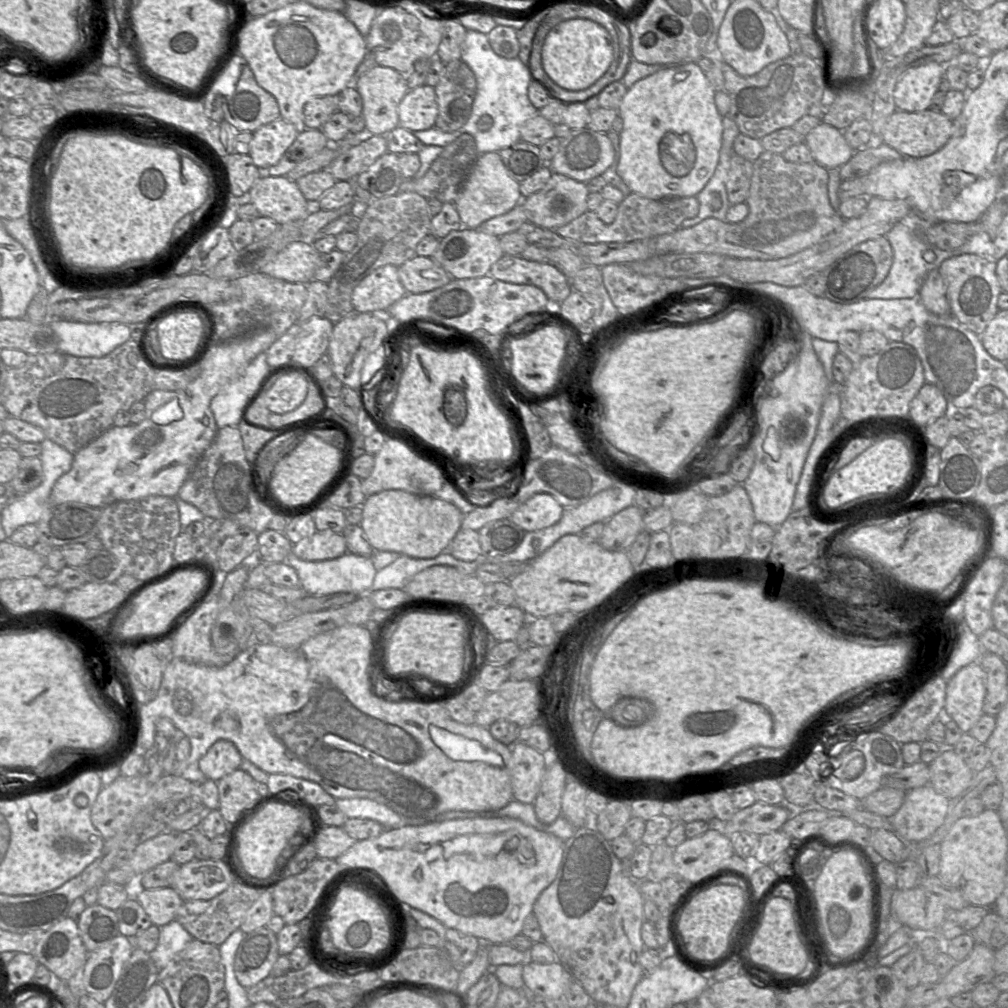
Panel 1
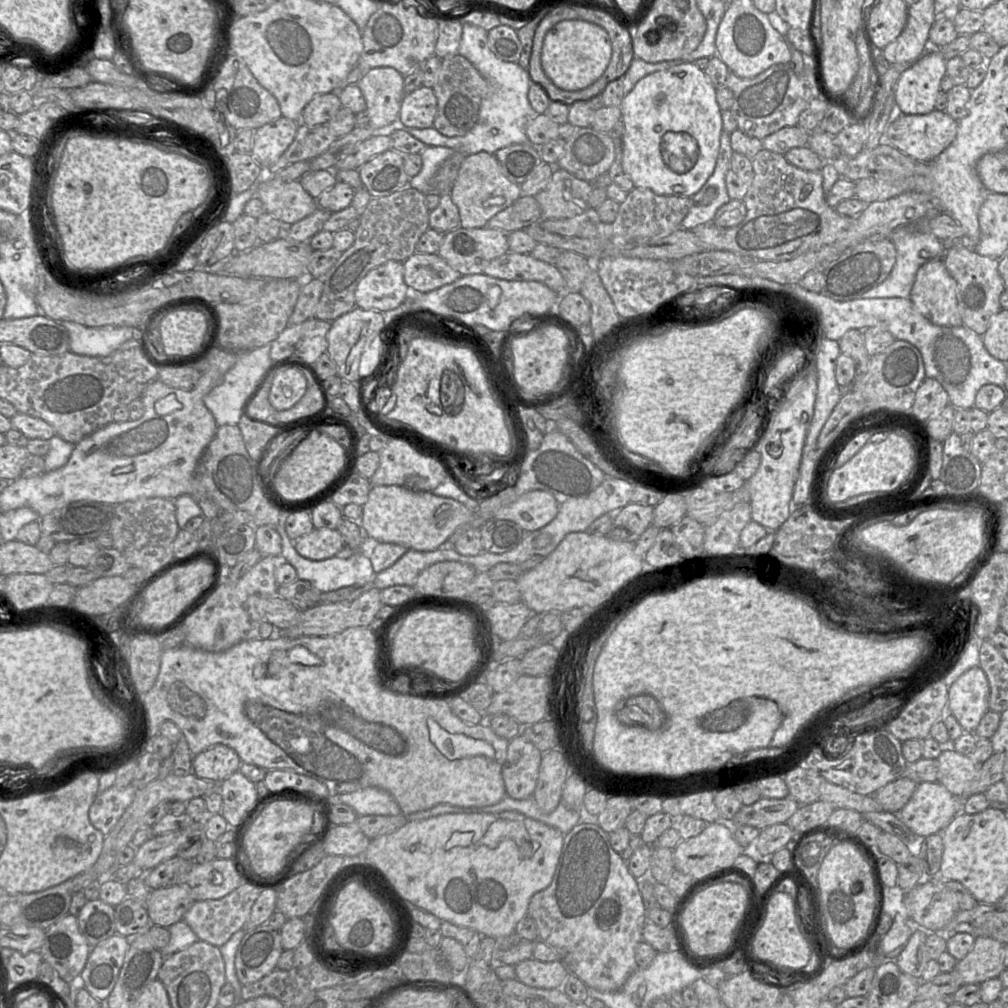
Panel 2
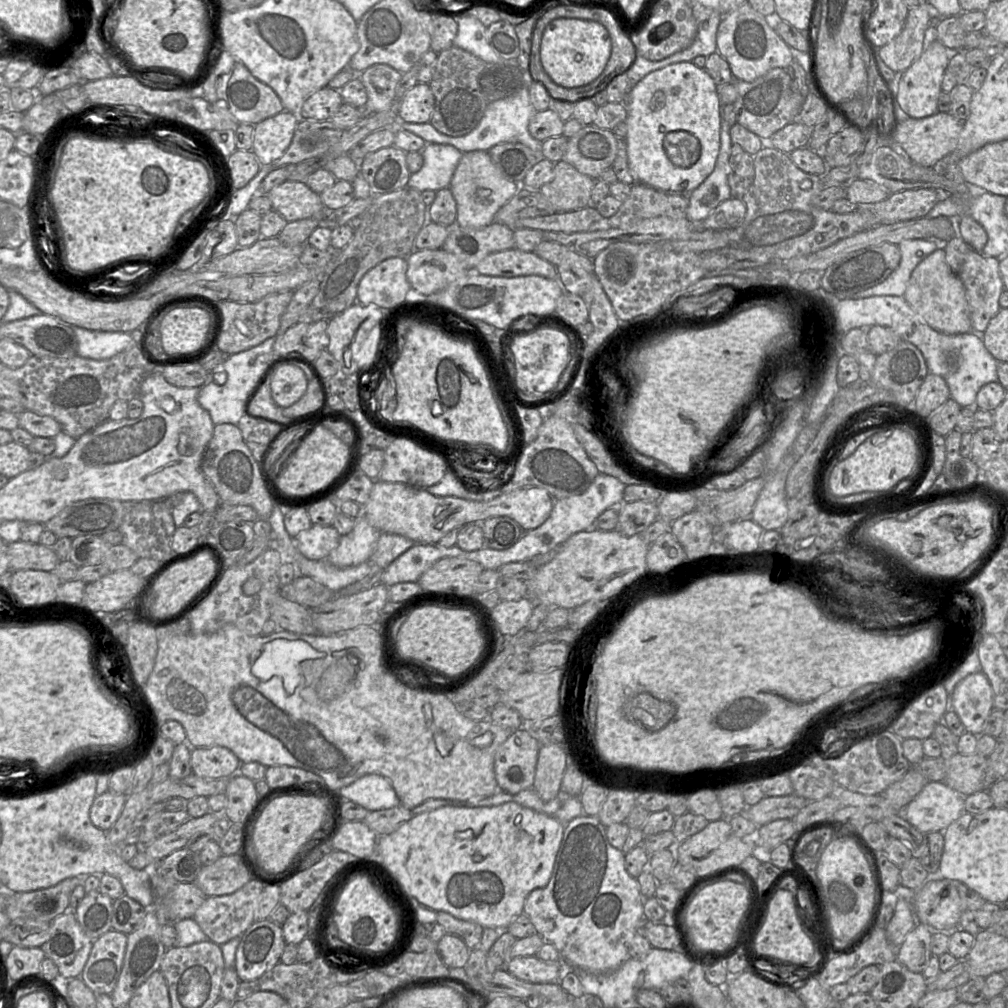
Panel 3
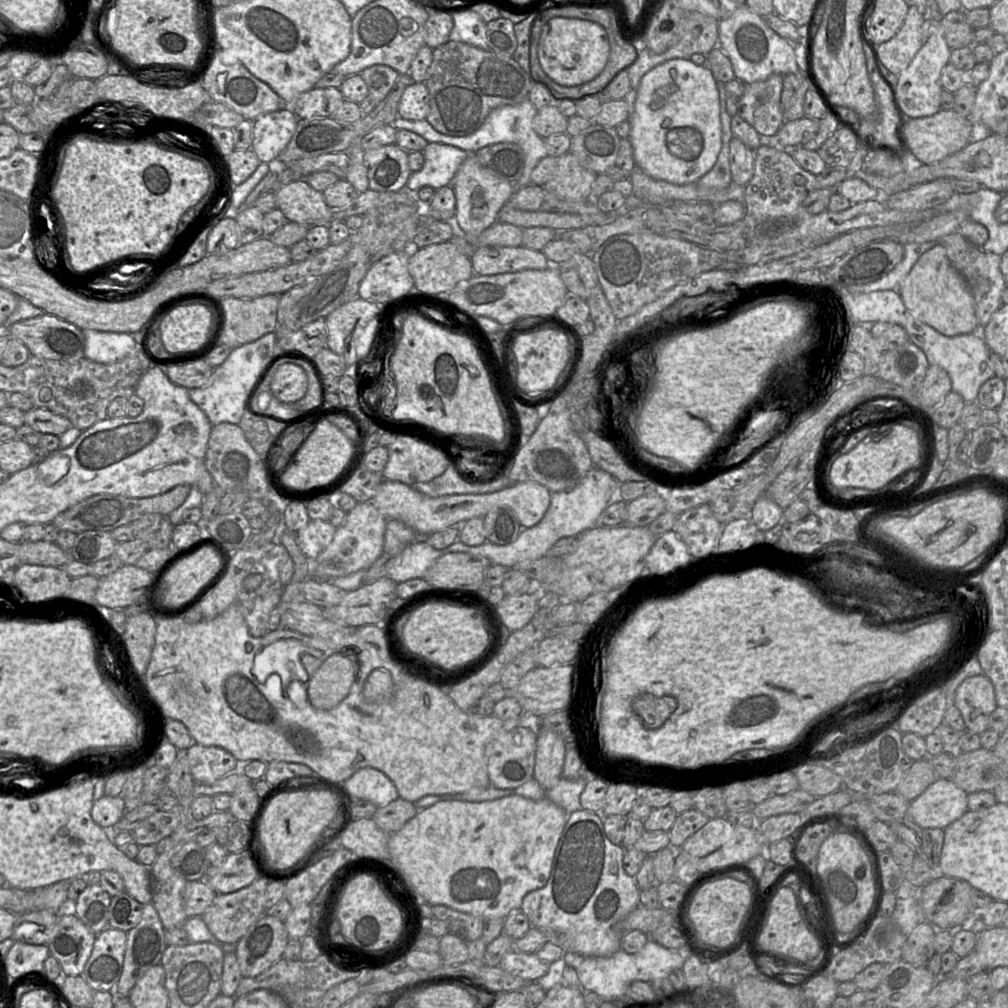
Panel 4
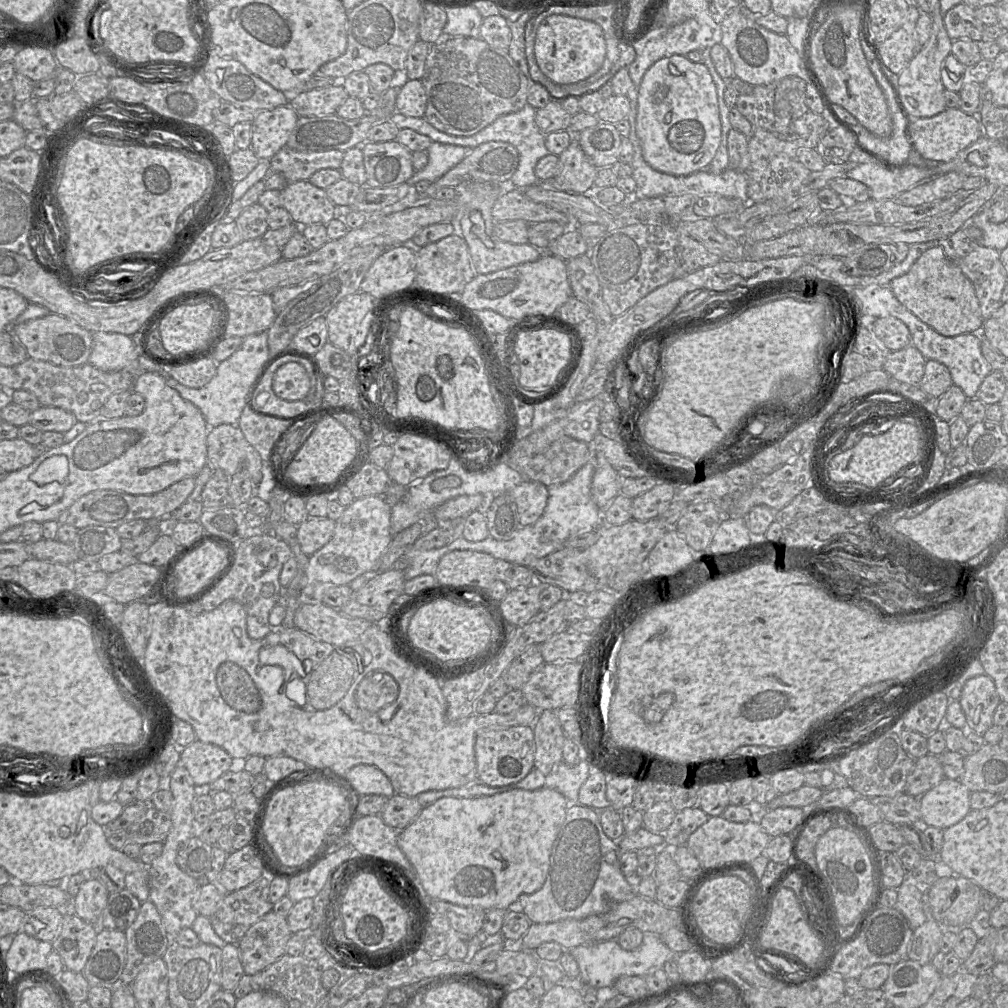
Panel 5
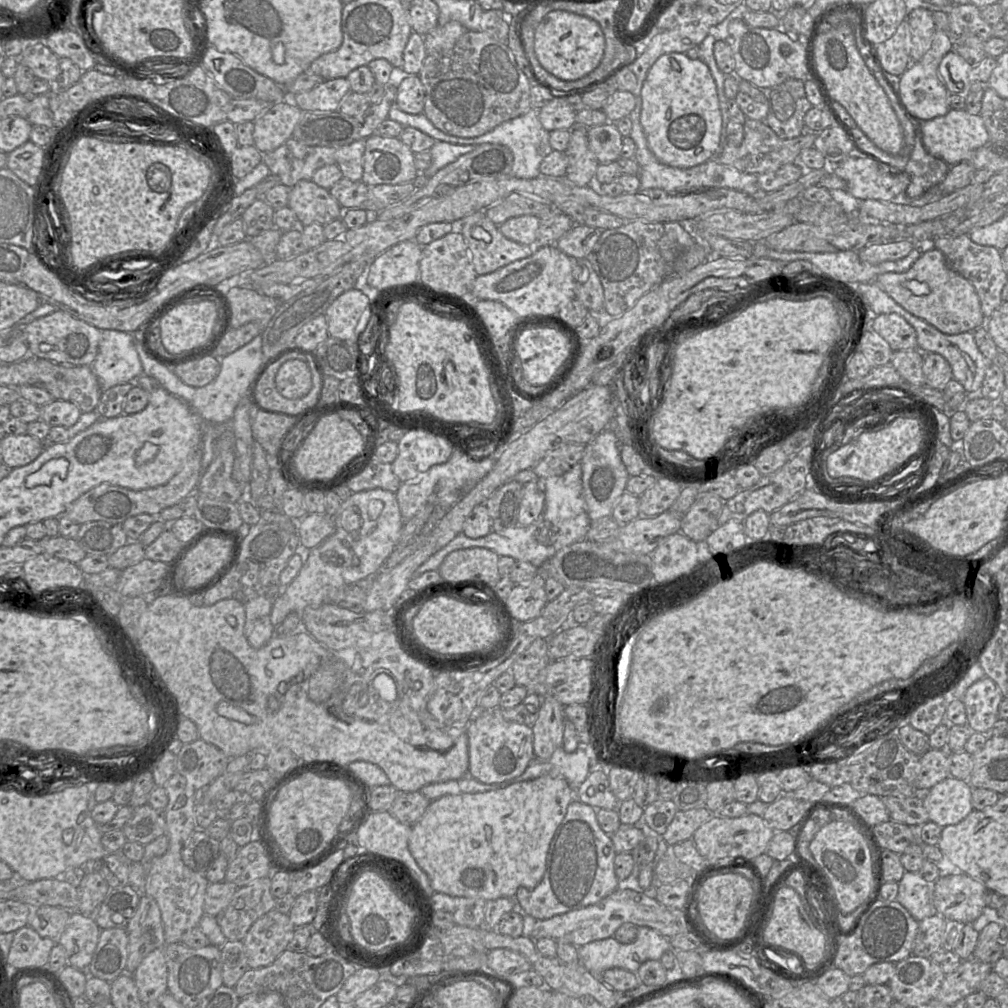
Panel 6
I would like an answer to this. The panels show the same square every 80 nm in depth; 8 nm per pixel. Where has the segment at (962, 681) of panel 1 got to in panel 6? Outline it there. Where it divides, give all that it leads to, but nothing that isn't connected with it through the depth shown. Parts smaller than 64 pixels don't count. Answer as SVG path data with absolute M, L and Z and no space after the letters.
M985 676L973 683L964 693L967 725L972 732L989 733L998 718L1003 695L996 683Z

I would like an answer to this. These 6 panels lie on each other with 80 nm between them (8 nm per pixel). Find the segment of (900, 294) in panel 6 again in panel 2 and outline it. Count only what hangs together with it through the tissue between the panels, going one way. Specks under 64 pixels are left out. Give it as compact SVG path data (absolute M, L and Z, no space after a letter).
M941 258L930 259L918 269L909 299L916 310L935 325L962 325L956 282Z

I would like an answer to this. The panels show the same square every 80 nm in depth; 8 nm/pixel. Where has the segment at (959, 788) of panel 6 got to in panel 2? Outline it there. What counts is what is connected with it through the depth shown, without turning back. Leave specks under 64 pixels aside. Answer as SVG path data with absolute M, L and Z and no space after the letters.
M939 782L919 783L904 807L897 813L899 819L917 836L927 837L941 833L950 821L962 811L962 800Z

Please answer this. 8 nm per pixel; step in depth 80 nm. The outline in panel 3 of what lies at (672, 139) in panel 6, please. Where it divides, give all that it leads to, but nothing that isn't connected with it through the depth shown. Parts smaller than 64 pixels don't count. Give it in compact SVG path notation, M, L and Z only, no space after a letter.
M680 62L650 72L635 85L629 96L626 93L623 102L618 103L623 103L627 111L625 140L628 166L636 183L641 183L663 192L690 194L713 172L721 146L721 102L718 96L718 86L704 68L697 67L693 62Z

